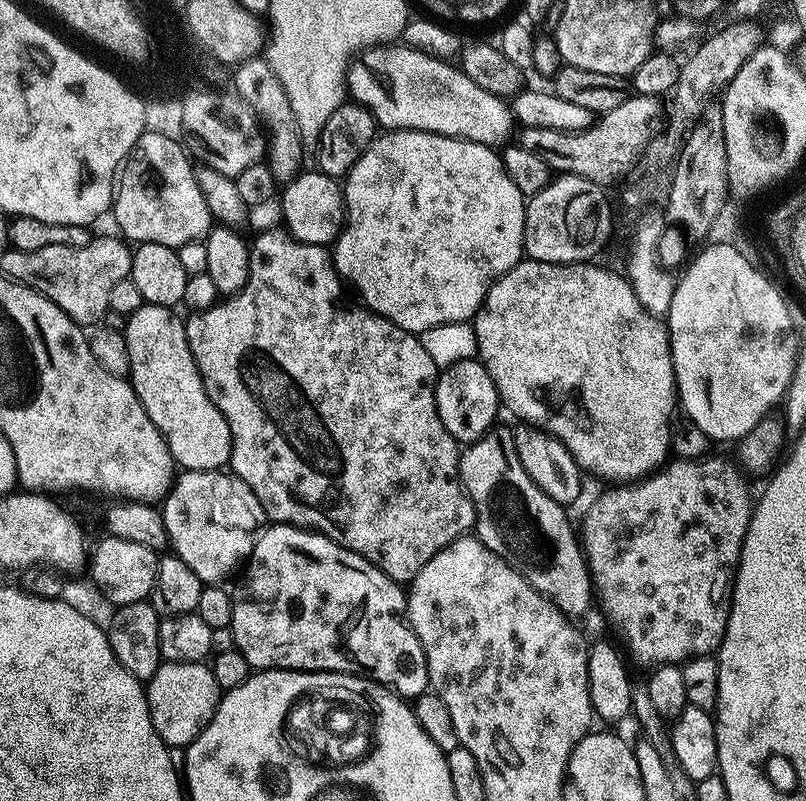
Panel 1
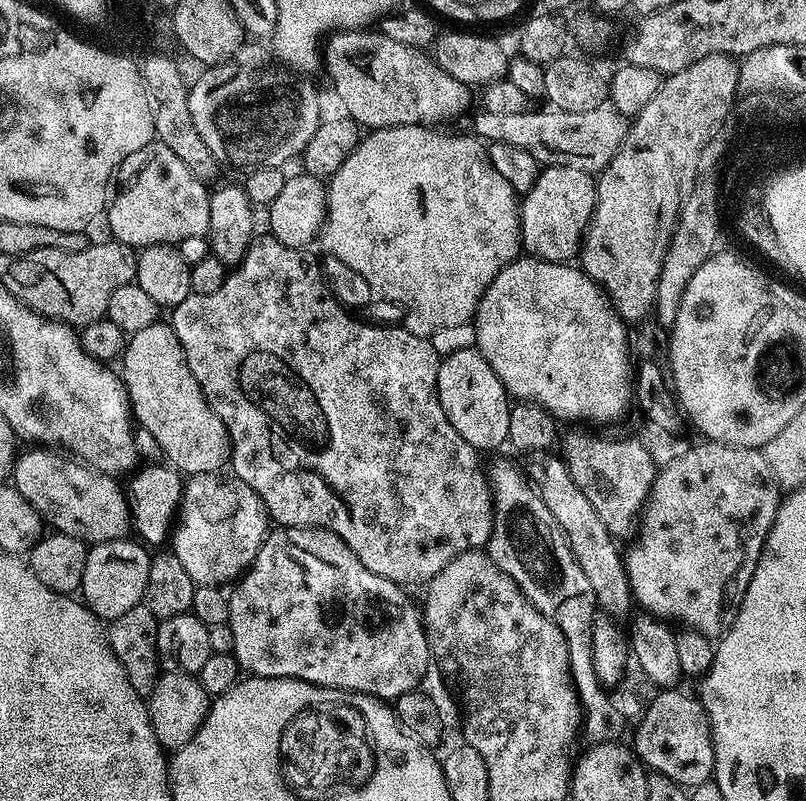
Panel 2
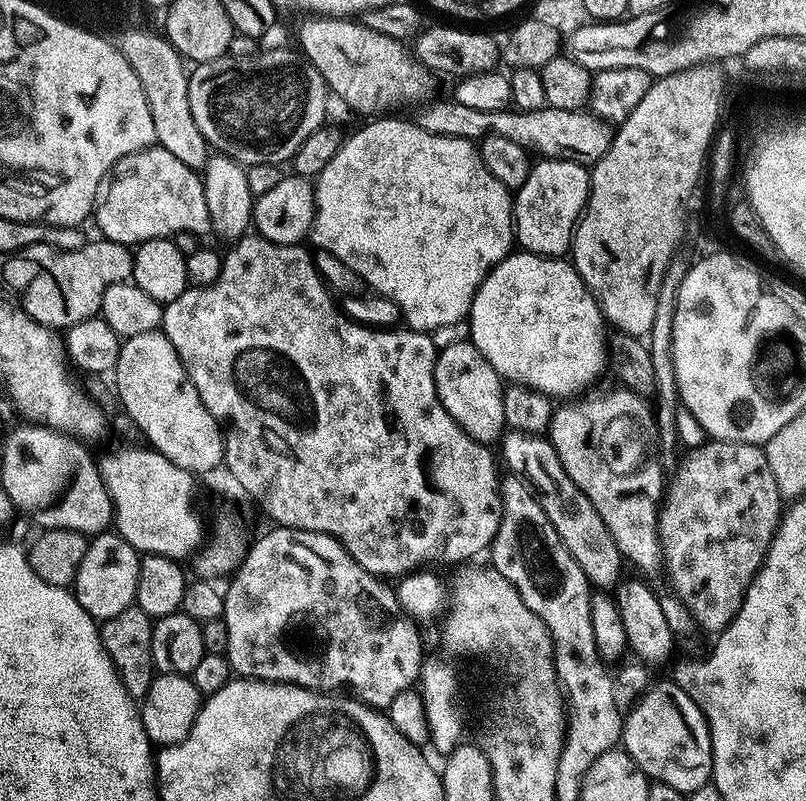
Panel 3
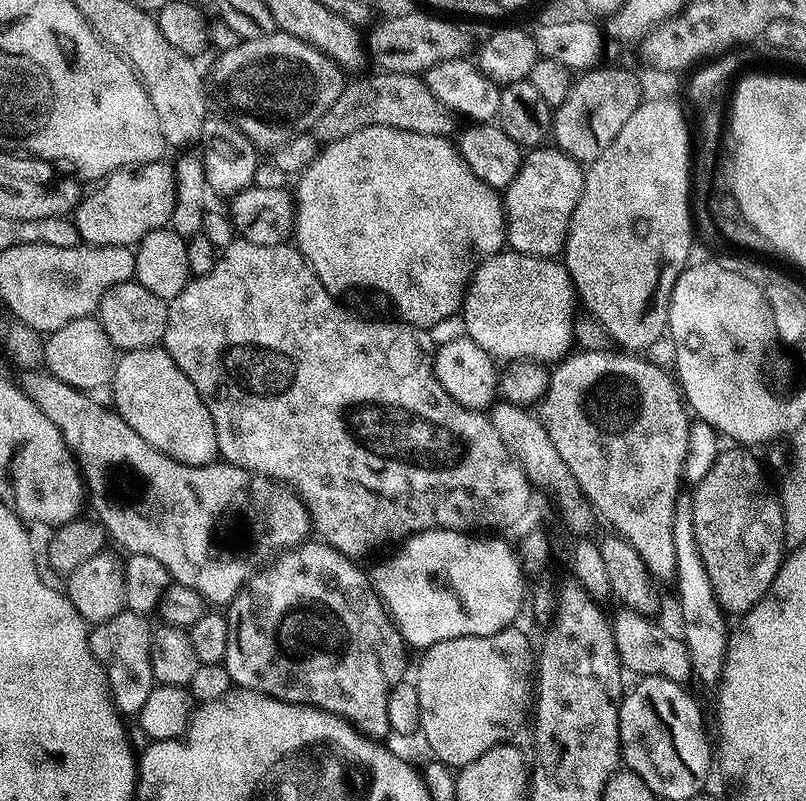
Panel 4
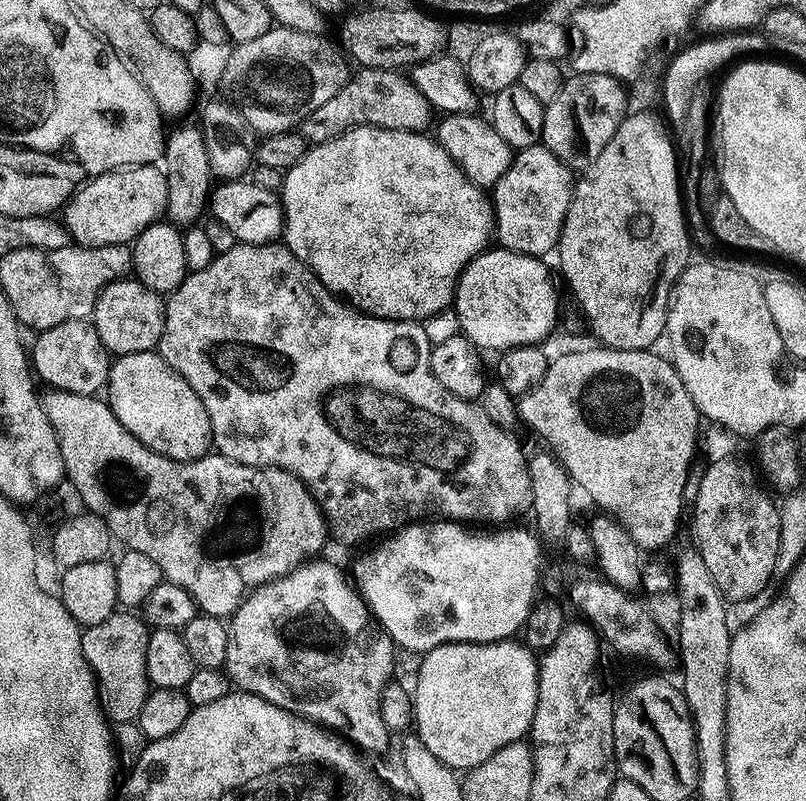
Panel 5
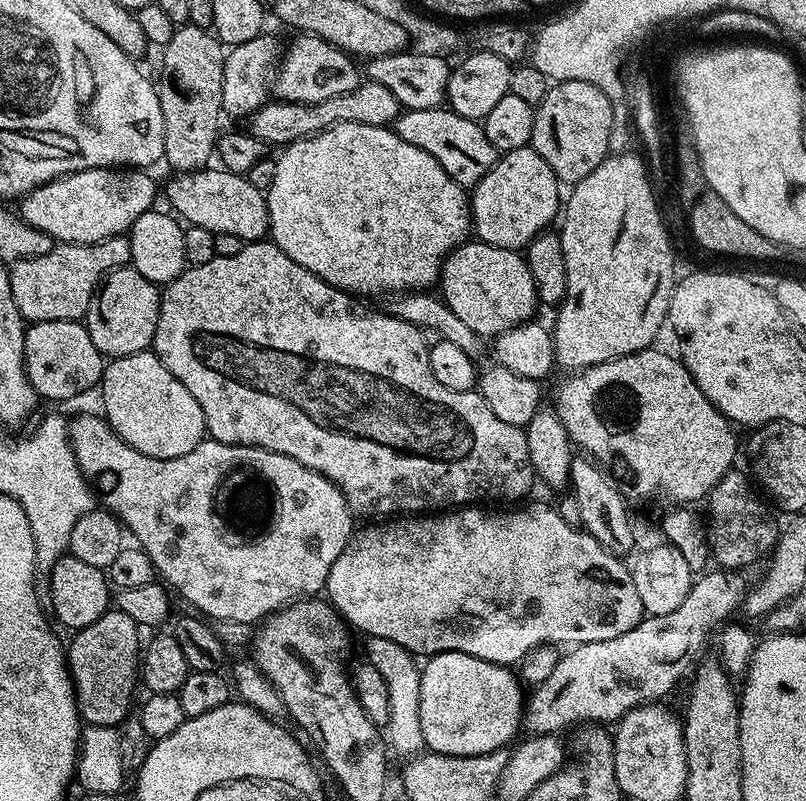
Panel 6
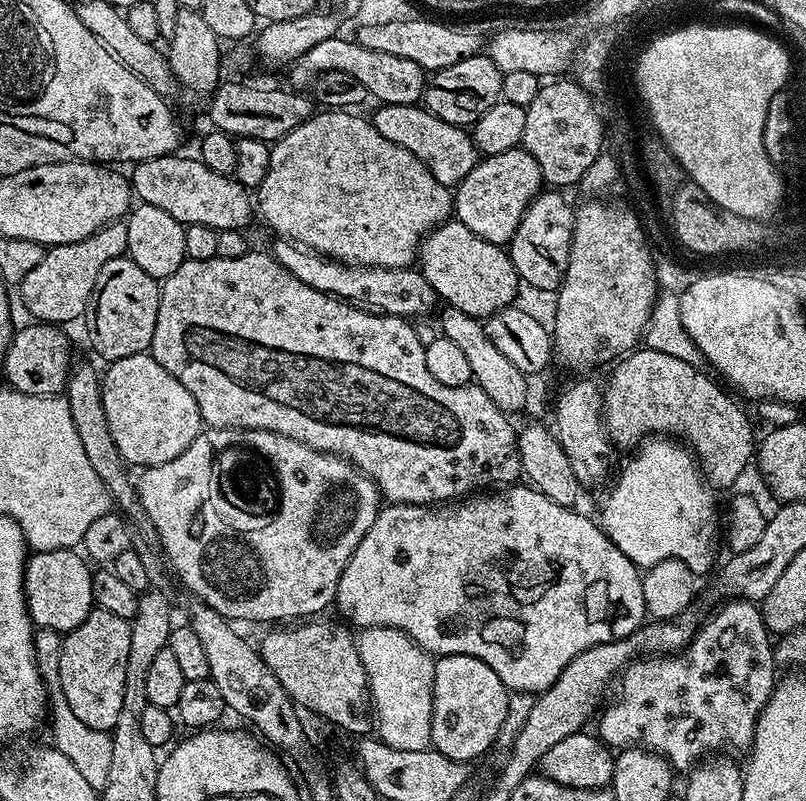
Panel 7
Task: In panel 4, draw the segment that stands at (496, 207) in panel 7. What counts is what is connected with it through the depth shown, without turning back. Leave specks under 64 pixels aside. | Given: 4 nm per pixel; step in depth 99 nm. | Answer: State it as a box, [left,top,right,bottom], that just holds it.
[502,146,585,258]

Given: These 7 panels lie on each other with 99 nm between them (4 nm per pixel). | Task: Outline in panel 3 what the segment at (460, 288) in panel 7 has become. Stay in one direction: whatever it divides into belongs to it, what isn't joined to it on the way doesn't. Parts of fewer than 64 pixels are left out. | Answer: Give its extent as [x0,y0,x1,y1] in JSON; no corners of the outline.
[470,251,604,398]

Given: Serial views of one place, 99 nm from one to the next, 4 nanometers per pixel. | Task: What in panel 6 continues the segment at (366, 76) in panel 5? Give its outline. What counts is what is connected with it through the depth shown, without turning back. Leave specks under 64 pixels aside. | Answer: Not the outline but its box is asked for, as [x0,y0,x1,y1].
[246,79,401,146]

